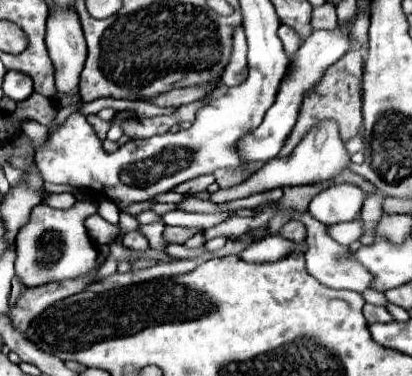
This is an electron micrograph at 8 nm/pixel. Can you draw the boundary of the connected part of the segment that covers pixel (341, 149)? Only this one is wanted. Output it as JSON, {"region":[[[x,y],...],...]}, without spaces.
{"region":[[[321,120],[305,134],[305,138],[297,144],[297,148],[287,158],[273,158],[273,160],[269,160],[249,180],[245,180],[245,182],[241,182],[237,186],[231,186],[231,188],[221,188],[215,194],[211,194],[209,202],[225,204],[225,202],[247,198],[251,194],[267,192],[267,190],[273,190],[273,188],[327,182],[327,180],[333,180],[335,176],[339,176],[343,170],[347,170],[349,162],[351,162],[351,156],[349,156],[349,152],[345,148],[345,142],[343,142],[343,138],[339,134],[337,124],[333,124],[333,120]]]}

